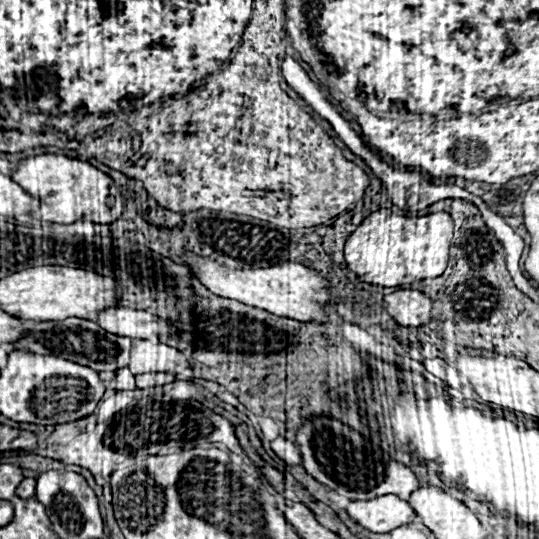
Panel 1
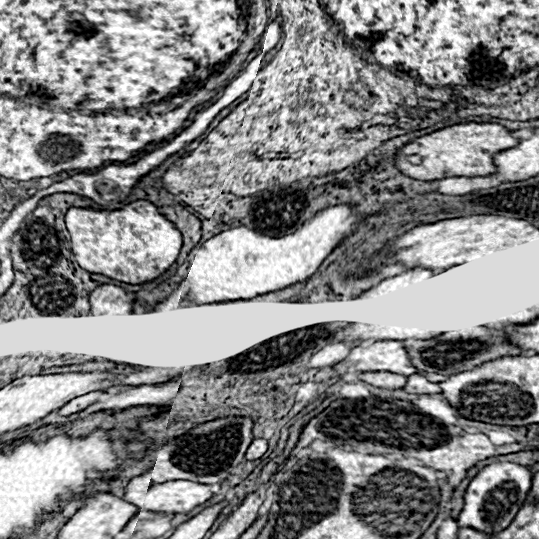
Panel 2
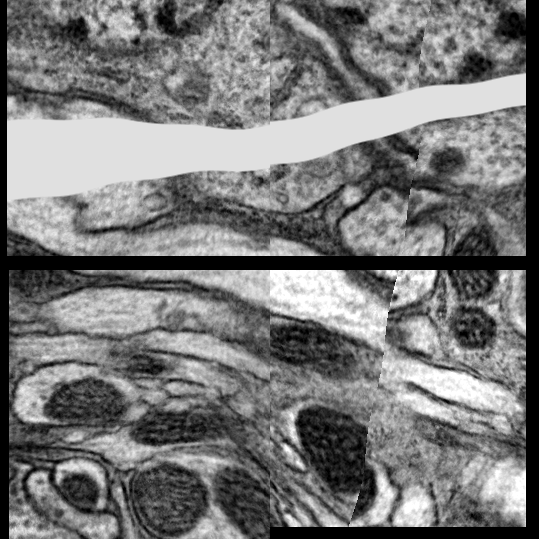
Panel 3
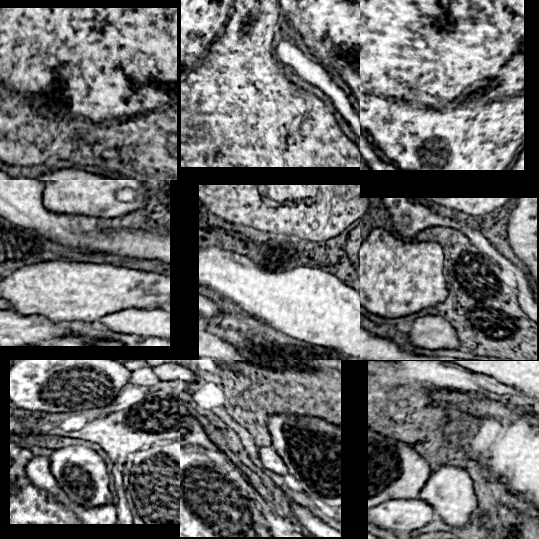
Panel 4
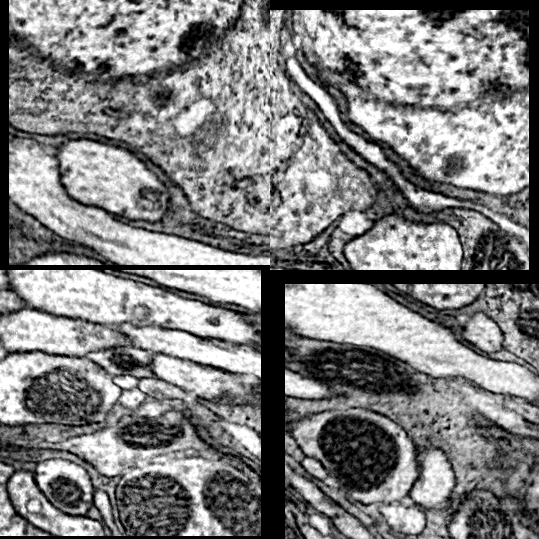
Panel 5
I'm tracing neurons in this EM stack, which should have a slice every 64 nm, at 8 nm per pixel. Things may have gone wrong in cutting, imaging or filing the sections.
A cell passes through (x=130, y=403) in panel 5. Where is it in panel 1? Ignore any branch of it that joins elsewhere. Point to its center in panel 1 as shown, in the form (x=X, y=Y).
(x=123, y=381)

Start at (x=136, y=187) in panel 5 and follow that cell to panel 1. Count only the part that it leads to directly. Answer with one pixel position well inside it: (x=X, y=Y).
(x=75, y=192)

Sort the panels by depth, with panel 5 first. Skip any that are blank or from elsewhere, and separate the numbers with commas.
5, 3, 4, 2, 1

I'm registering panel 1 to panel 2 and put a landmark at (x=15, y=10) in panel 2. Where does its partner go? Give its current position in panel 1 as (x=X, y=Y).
(x=525, y=12)

